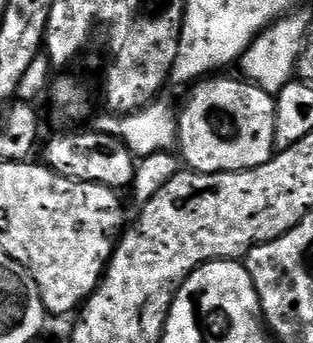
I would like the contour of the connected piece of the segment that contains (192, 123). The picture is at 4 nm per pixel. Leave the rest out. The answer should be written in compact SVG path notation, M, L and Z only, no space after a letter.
M203 78L189 89L190 97L186 100L186 105L180 108L178 117L178 143L177 147L182 148L182 156L186 159L185 167L192 172L239 172L240 170L248 170L256 166L264 166L264 162L268 162L276 154L276 106L274 105L275 97L271 93L266 92L259 84L251 84L245 78L237 78L238 80L214 80L218 78Z

